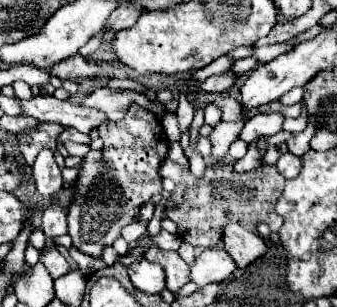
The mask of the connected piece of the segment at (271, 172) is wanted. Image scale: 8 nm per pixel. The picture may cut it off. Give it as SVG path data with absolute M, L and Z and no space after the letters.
M167 158L161 164L159 174L162 178L169 178L175 183L185 185L185 198L181 204L174 204L171 198L167 200L166 215L177 222L179 237L195 248L215 248L221 242L223 226L227 226L229 222L243 222L249 226L267 222L273 232L277 232L283 224L279 214L273 212L275 202L285 186L285 178L277 172L275 166L265 164L257 170L237 174L233 170L233 164L215 162L207 166L203 176L197 180L193 178L189 169Z

